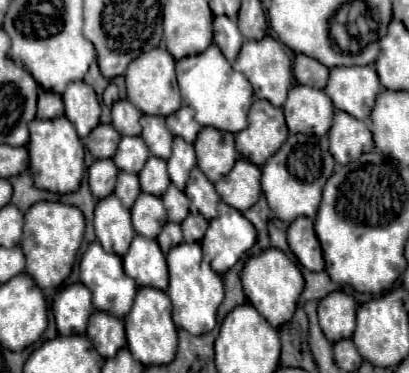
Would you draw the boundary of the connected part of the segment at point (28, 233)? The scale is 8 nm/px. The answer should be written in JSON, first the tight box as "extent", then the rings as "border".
{"extent":[21,202,85,290],"border":[[[37,202],[25,214],[25,234],[21,240],[23,254],[27,258],[27,274],[41,286],[41,290],[57,288],[69,274],[75,264],[81,240],[85,232],[83,212],[75,206],[61,202]]]}

